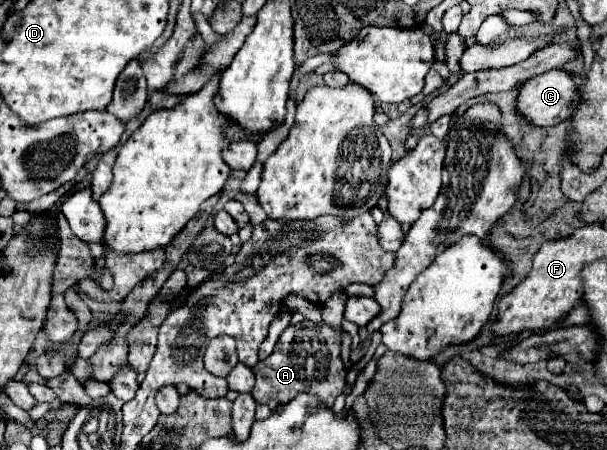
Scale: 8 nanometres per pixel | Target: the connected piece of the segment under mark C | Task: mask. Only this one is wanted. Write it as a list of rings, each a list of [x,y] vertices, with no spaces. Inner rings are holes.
[[[564,69],[546,71],[542,75],[528,79],[522,85],[520,95],[518,95],[518,111],[522,111],[524,117],[528,117],[534,125],[540,125],[540,127],[558,125],[560,121],[568,119],[574,113],[574,107],[578,103],[580,103],[580,91],[574,83],[574,75]]]

